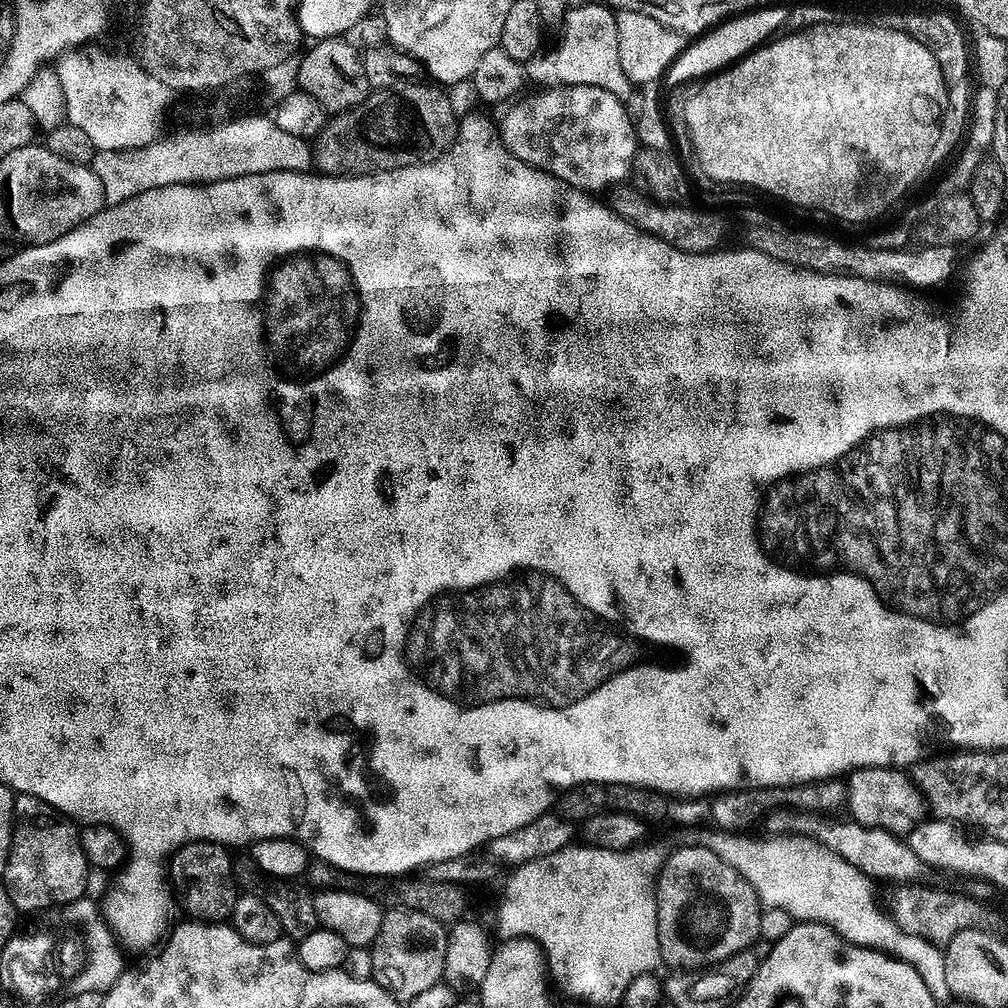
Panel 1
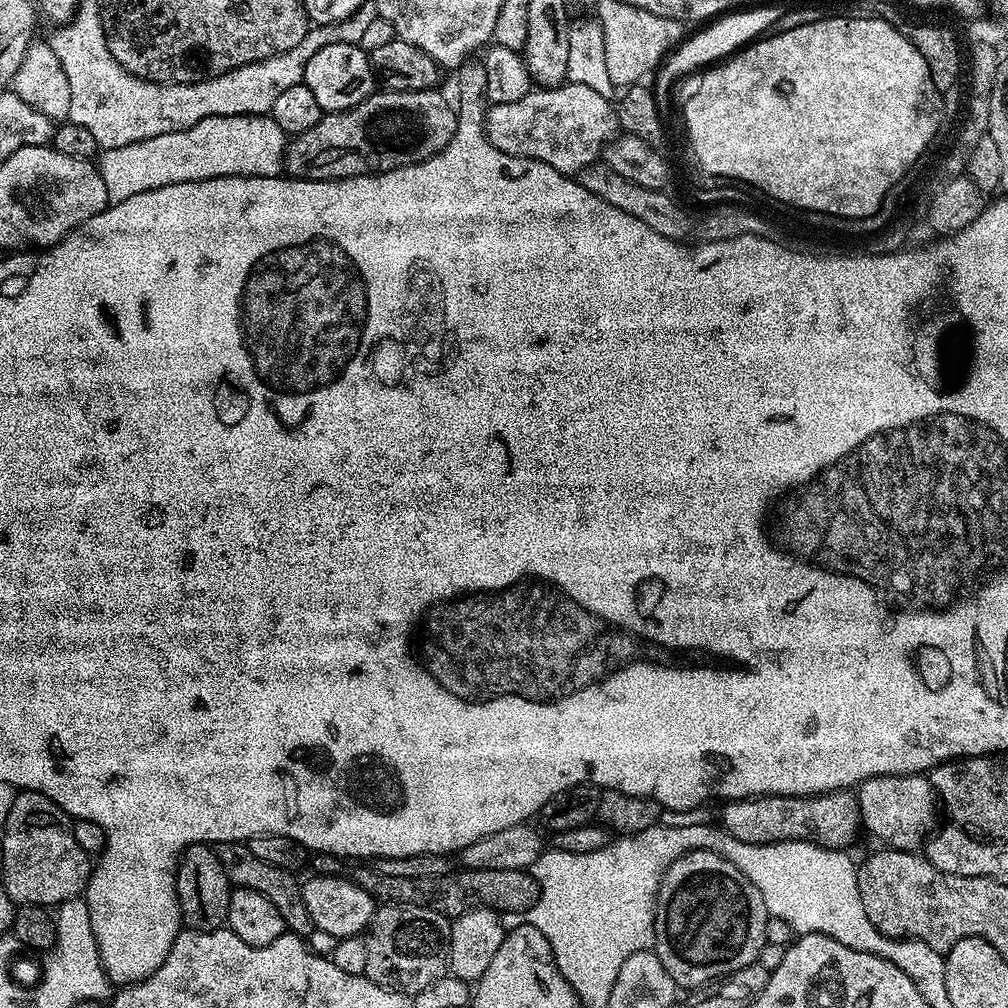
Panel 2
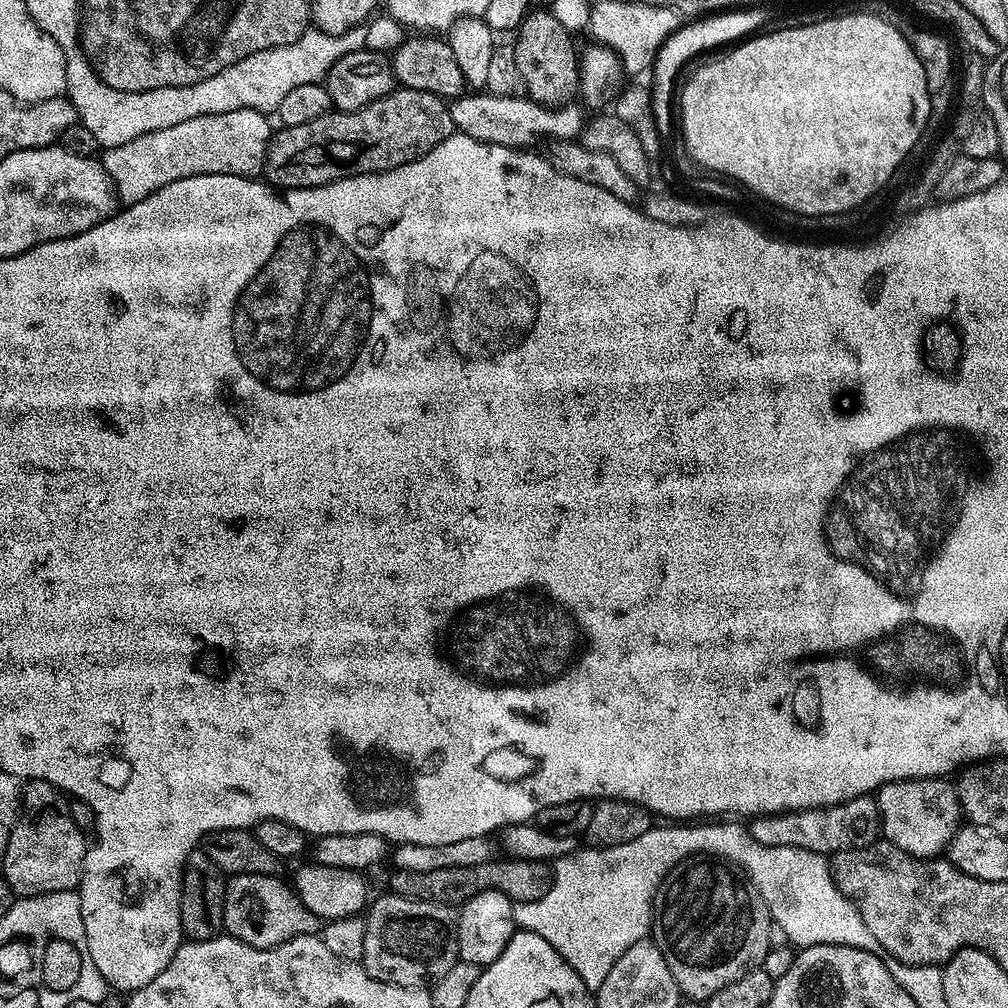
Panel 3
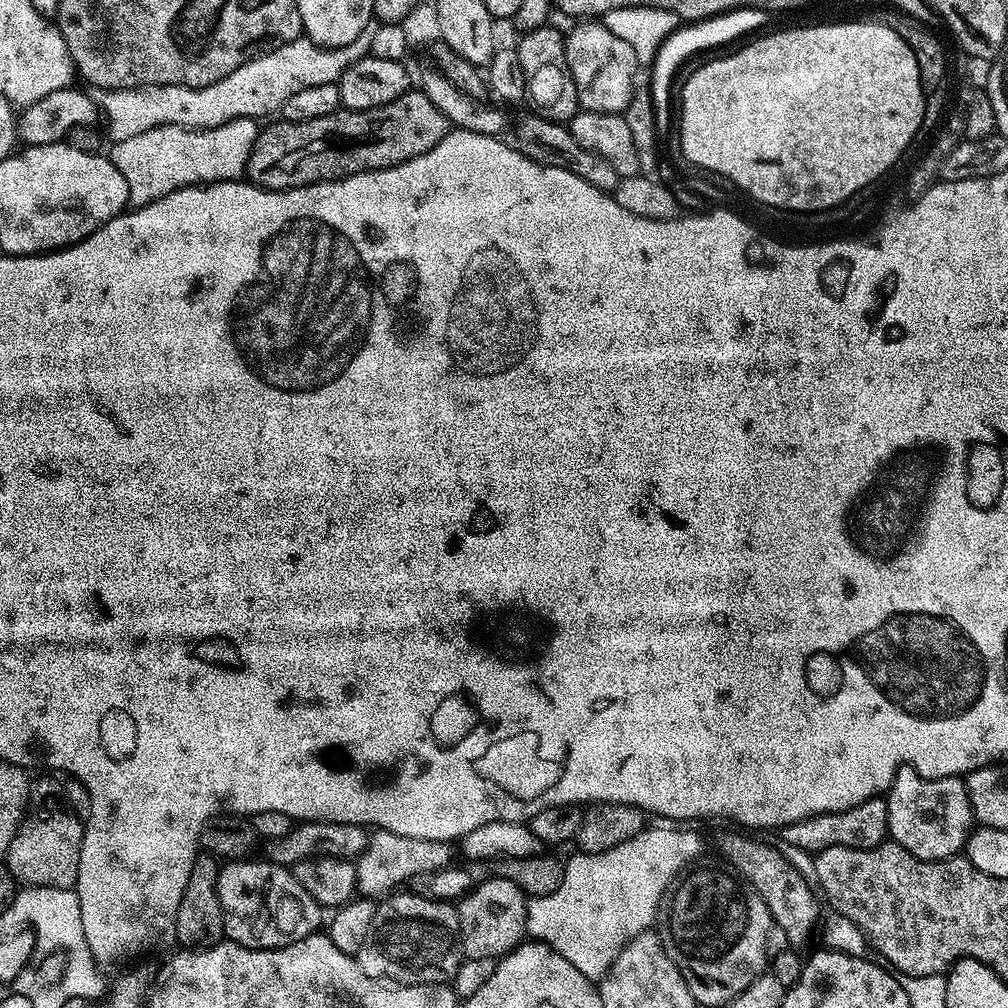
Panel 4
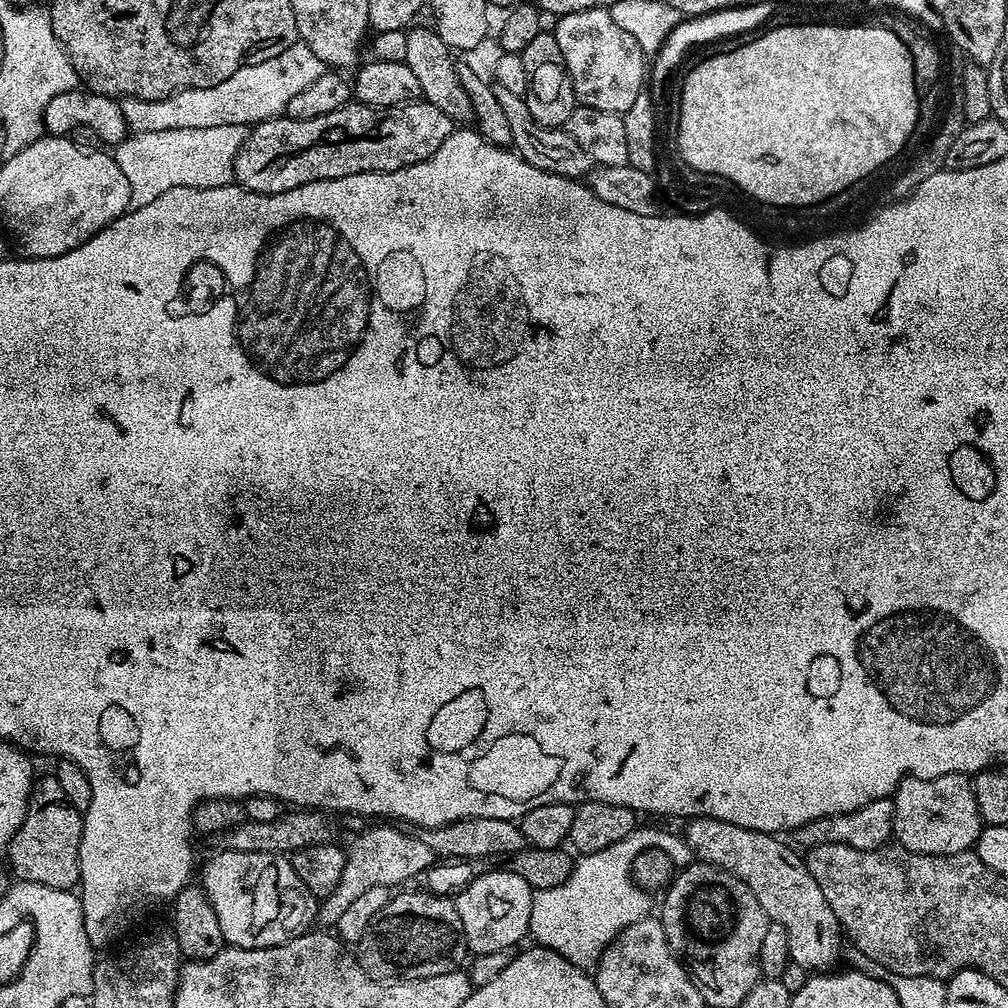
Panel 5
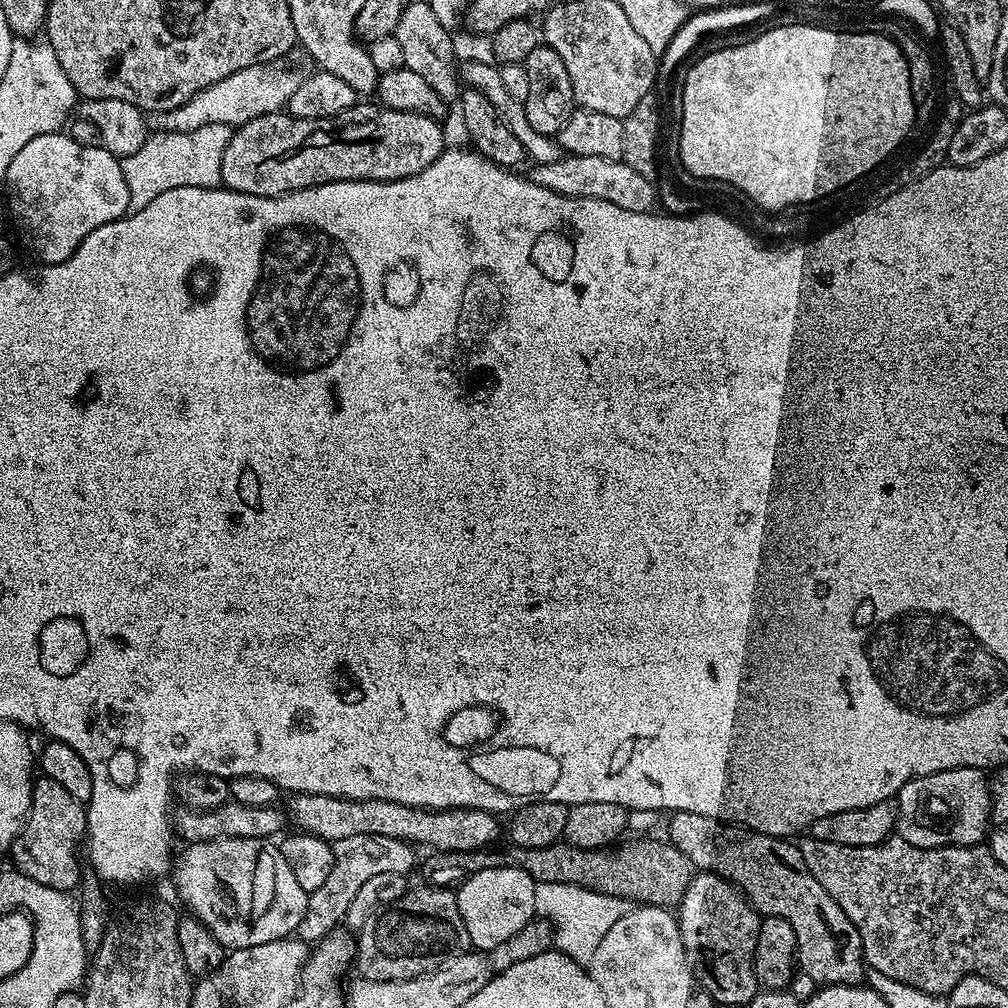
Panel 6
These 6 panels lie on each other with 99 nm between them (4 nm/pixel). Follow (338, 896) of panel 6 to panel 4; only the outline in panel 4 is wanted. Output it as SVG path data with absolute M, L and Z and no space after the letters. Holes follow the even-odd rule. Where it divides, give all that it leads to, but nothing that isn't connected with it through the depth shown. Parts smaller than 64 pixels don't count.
M373 831L368 837L366 850L355 861L359 895L364 898L384 898L399 889L403 880L412 880L415 876L424 878L433 872L441 872L453 863L452 848L453 845L446 840L406 838L393 832Z

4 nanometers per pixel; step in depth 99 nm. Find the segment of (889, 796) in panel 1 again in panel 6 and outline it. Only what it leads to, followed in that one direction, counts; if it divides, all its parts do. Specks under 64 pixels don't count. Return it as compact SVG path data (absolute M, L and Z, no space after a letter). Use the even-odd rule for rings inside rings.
M951 768L929 776L918 776L915 780L901 786L896 805L898 806L896 832L903 840L910 842L916 848L943 848L945 846L970 848L979 845L989 835L988 820L993 819L990 780L978 768Z

